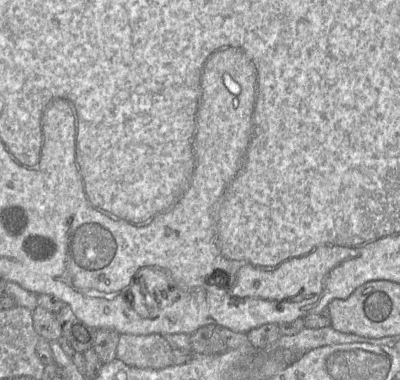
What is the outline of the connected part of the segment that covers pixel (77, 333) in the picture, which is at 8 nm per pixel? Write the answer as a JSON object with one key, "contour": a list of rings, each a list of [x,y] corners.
{"contour":[[[69,305],[56,314],[61,327],[61,336],[79,353],[93,348],[103,364],[114,361],[120,334],[112,329],[95,329],[83,323]]]}

